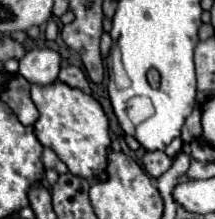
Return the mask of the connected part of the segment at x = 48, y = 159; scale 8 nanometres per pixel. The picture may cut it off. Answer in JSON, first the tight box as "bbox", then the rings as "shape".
{"bbox":[43,149,67,173],"shape":[[[43,149],[43,165],[45,165],[45,169],[55,169],[55,171],[59,171],[59,173],[65,173],[67,171],[67,167],[61,163],[61,159],[57,157],[57,153],[53,151],[53,149]]]}

